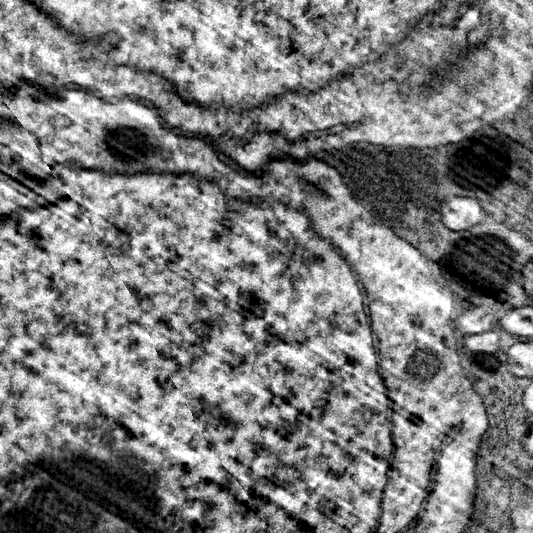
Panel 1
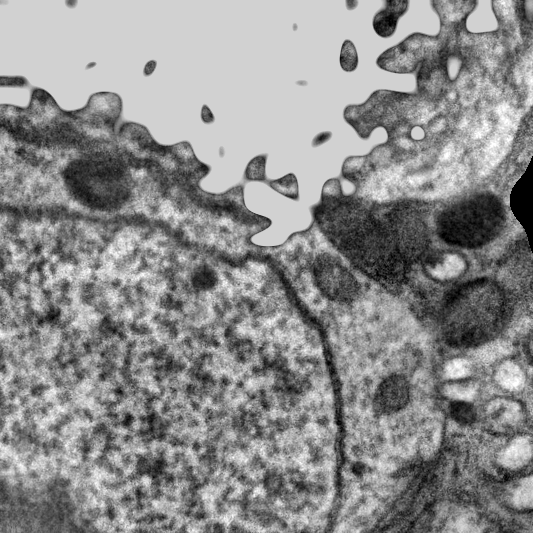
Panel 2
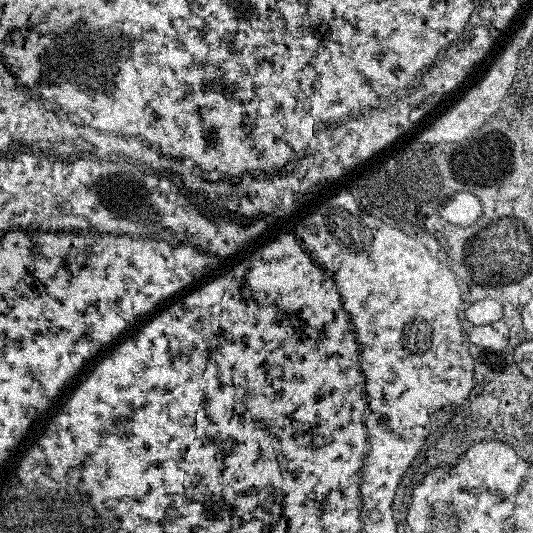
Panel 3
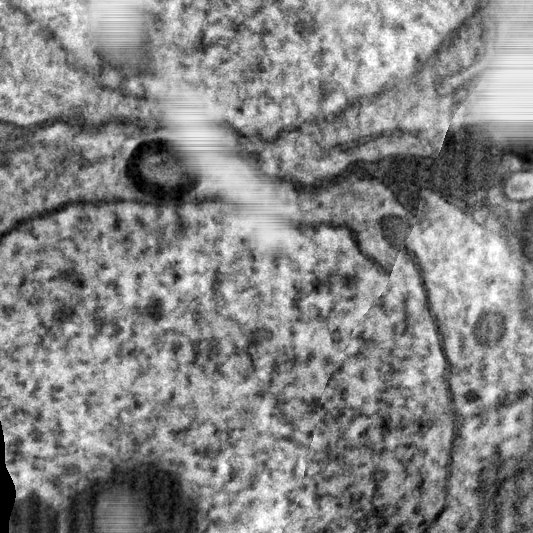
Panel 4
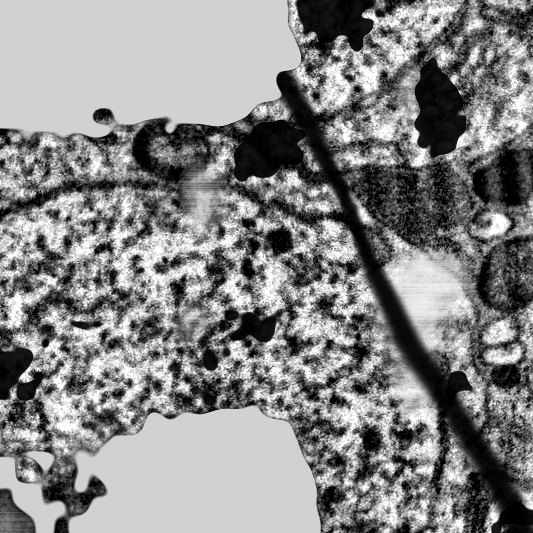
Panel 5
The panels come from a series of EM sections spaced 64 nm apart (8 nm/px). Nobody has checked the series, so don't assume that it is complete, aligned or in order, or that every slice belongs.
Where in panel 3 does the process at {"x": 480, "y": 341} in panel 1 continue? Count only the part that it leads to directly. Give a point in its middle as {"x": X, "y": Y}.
{"x": 496, "y": 337}

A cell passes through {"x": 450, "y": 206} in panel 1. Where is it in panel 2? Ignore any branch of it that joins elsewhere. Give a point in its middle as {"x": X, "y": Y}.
{"x": 449, "y": 266}

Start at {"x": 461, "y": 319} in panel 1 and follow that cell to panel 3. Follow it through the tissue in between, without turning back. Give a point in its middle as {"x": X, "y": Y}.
{"x": 487, "y": 311}

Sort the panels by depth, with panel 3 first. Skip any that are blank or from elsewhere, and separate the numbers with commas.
3, 2, 5, 4, 1

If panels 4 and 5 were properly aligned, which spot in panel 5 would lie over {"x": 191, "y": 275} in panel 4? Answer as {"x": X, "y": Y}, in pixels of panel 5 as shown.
{"x": 191, "y": 259}

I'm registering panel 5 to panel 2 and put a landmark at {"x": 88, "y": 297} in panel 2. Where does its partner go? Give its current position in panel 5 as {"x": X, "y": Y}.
{"x": 163, "y": 271}

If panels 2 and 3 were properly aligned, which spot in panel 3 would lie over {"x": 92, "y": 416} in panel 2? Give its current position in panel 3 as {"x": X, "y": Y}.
{"x": 106, "y": 400}

